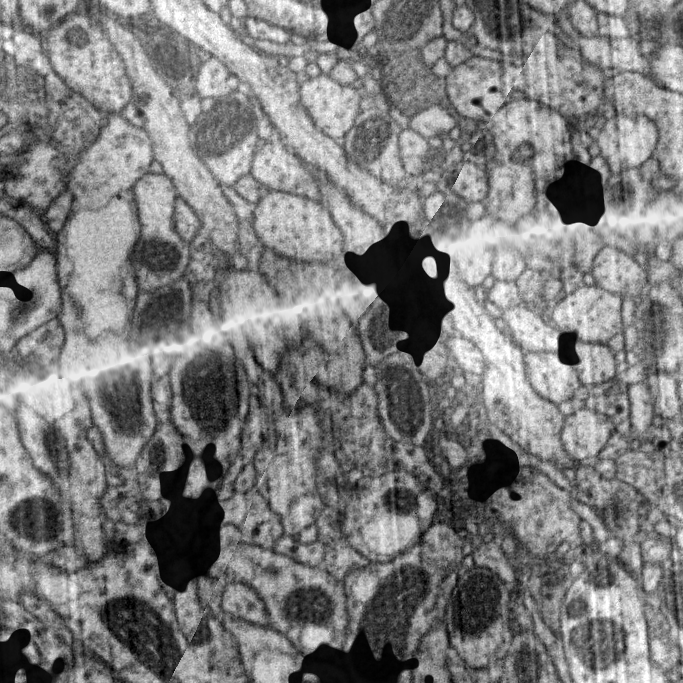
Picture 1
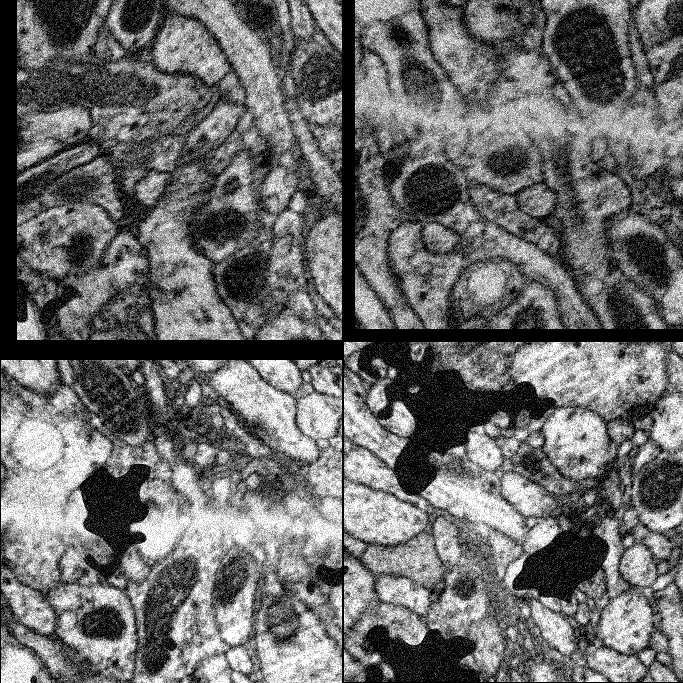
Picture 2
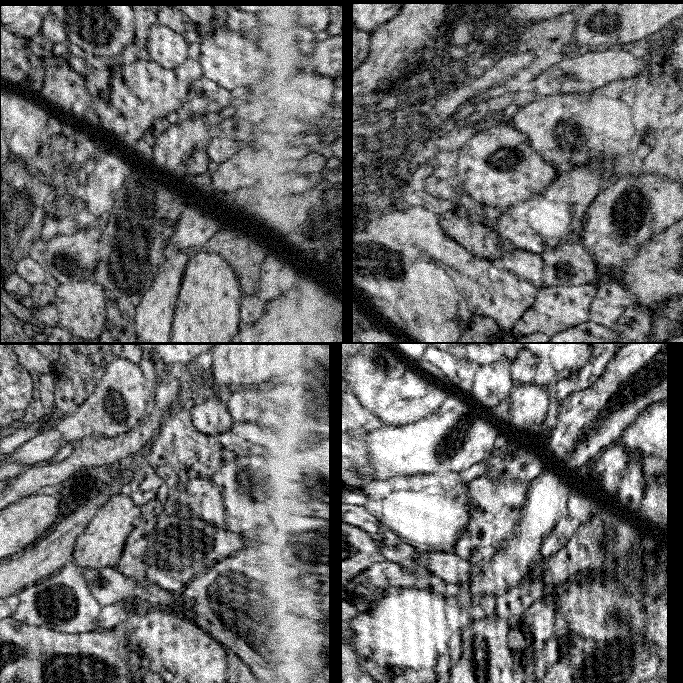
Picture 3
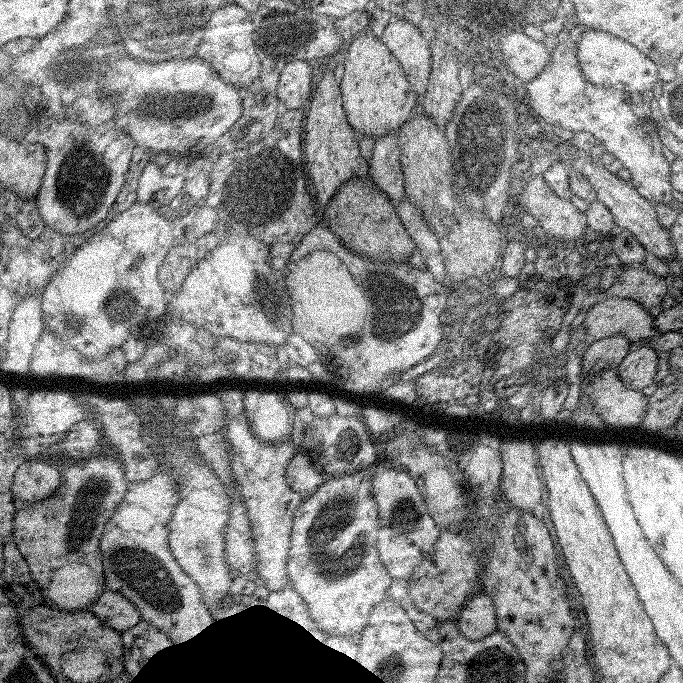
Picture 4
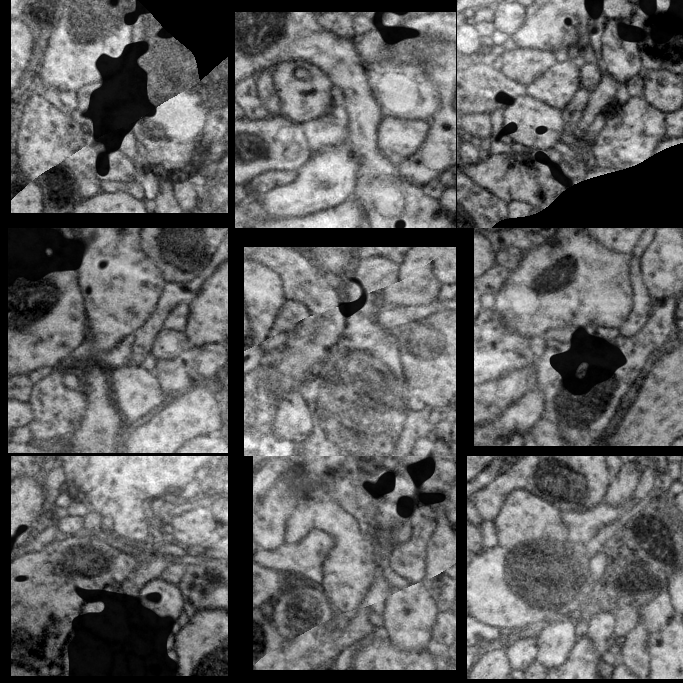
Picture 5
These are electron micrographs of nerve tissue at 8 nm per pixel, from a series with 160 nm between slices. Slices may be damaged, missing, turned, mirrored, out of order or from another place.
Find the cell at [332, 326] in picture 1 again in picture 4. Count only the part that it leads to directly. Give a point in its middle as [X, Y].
[386, 171]

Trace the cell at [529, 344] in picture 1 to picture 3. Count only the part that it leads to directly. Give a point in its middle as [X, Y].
[240, 170]

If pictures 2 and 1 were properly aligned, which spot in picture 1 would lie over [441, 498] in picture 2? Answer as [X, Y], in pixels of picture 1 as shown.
[361, 205]

